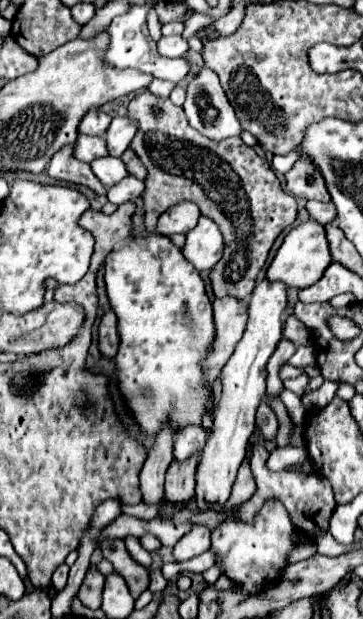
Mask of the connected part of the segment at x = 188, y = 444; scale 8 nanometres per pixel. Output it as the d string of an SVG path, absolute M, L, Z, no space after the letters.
M187 426L183 432L177 434L175 438L175 450L173 456L183 462L185 458L193 456L195 452L201 452L209 440L209 430L203 426Z

